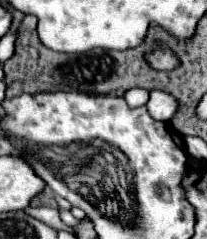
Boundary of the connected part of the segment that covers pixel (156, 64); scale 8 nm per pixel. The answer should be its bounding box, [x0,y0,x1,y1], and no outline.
[148,49,178,71]

